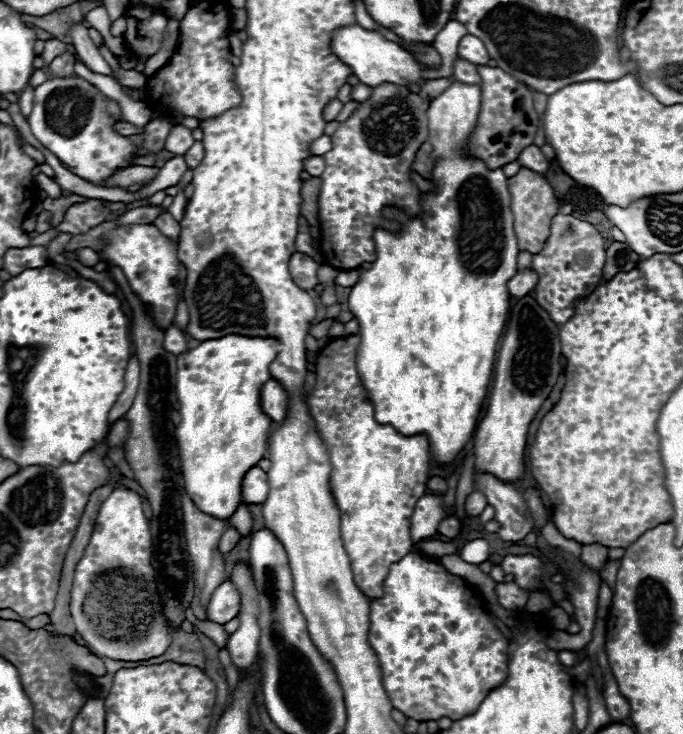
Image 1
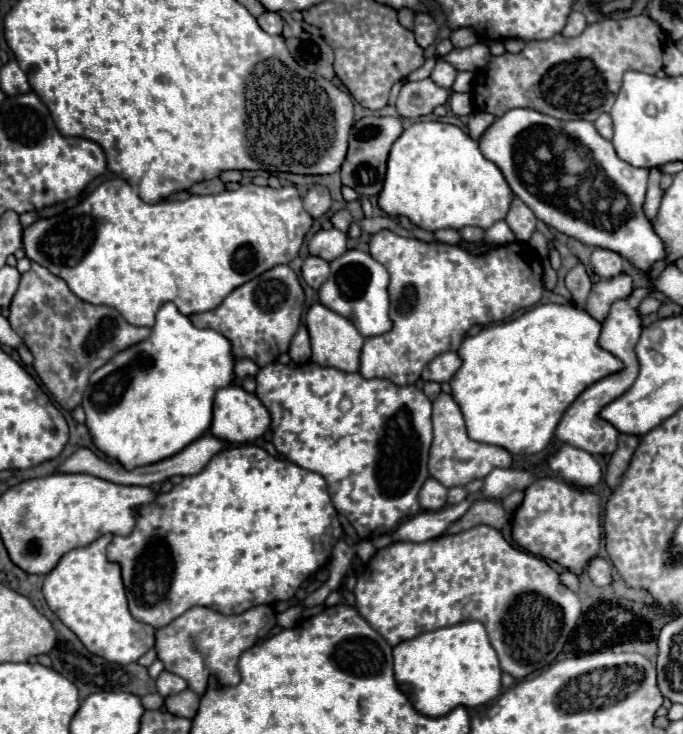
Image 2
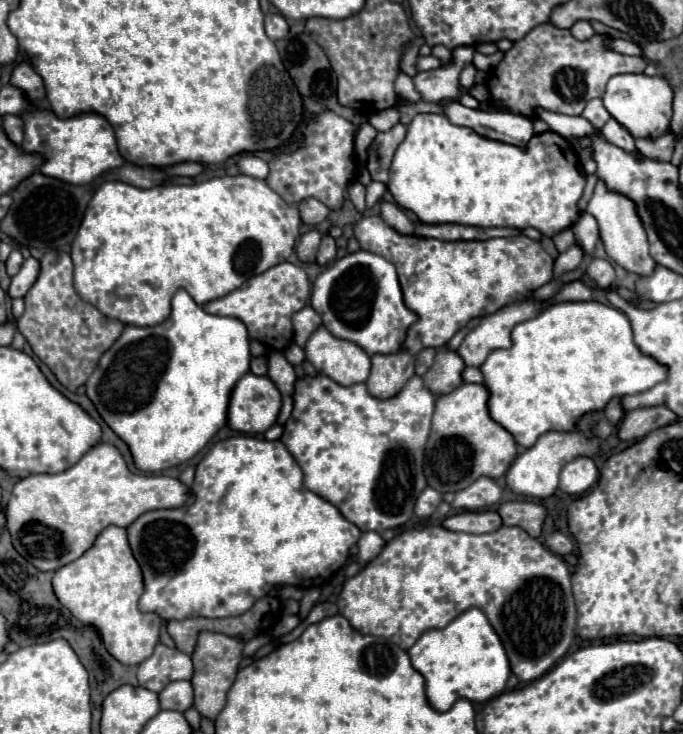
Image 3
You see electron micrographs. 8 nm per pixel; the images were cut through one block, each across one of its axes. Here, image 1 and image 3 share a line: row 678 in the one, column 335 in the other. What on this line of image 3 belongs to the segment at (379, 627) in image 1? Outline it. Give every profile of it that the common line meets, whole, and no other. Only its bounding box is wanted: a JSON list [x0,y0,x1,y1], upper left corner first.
[280,374,434,534]

